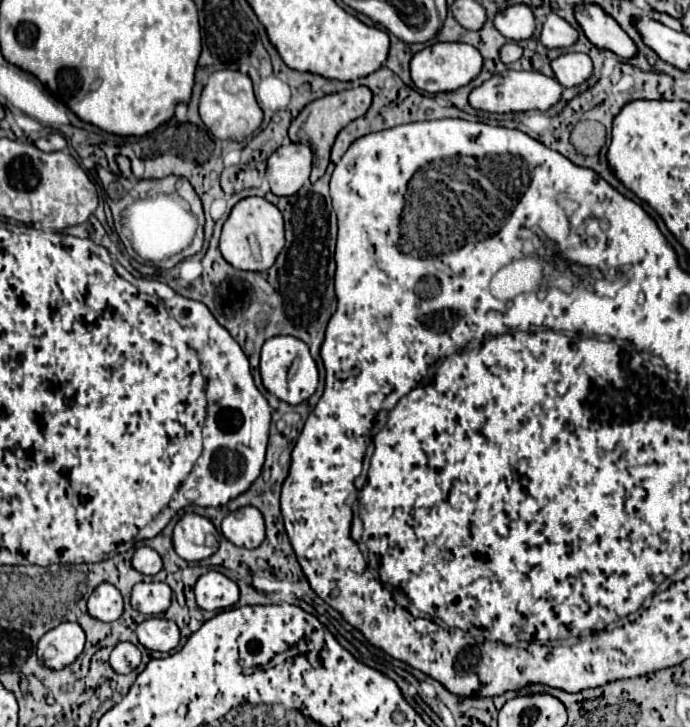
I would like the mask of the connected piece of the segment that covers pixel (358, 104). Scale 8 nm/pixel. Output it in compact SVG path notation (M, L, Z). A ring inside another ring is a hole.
M366 86L360 88L352 88L352 90L344 90L332 96L322 96L320 100L314 100L312 104L308 104L308 108L304 108L304 112L300 112L300 116L290 124L290 140L292 142L300 142L300 144L308 144L312 154L314 154L314 162L312 162L312 176L310 180L318 180L320 176L324 176L328 160L330 160L330 148L338 136L338 132L352 120L364 116L368 112L372 104L372 92Z

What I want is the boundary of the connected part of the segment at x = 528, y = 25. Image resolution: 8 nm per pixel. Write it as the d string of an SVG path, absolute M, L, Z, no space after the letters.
M518 4L518 6L512 6L504 12L500 12L494 18L494 26L508 40L520 42L520 40L532 38L534 30L536 30L536 18L528 6Z

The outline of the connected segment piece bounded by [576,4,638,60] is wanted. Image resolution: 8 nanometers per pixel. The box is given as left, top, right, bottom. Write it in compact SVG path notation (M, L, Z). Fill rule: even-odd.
M596 4L576 8L576 20L580 22L584 34L598 50L614 52L620 58L634 58L638 54L638 46L634 40L612 20L604 10Z

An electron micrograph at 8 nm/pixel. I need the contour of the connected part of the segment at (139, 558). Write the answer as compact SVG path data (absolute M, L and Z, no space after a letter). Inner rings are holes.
M140 546L134 556L132 556L132 566L140 572L140 574L148 574L154 576L162 570L162 558L156 550L148 548L148 546Z

